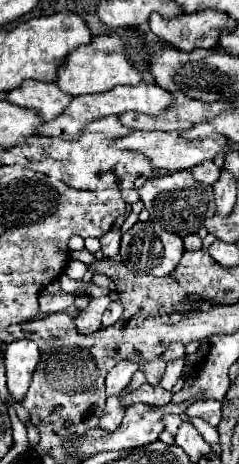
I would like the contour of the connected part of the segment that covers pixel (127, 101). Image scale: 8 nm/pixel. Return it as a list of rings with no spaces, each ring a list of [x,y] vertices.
[[[141,82],[137,86],[115,86],[109,92],[103,94],[87,94],[87,96],[77,96],[71,100],[71,106],[67,106],[67,110],[63,112],[63,118],[55,118],[51,122],[43,122],[43,126],[39,128],[41,136],[57,136],[63,140],[75,140],[81,136],[81,124],[83,122],[91,122],[97,118],[103,118],[107,114],[123,114],[129,110],[137,110],[143,114],[151,114],[151,116],[159,116],[165,112],[167,106],[173,104],[171,92],[163,90],[157,84],[149,84],[149,82]]]

